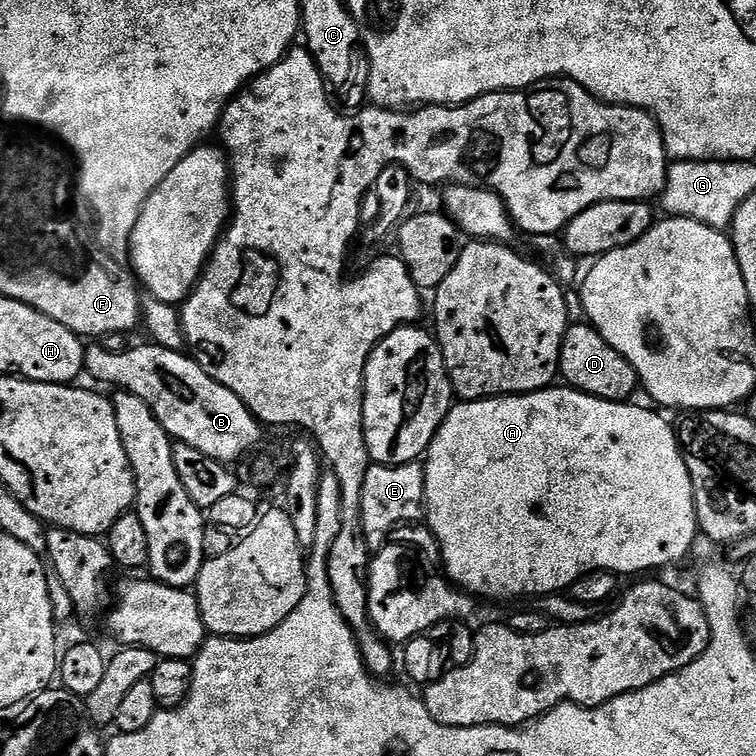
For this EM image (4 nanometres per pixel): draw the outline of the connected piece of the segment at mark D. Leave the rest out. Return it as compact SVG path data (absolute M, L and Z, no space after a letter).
M587 322L573 323L564 336L564 345L560 351L561 377L565 376L567 383L577 392L588 392L603 400L627 401L628 396L635 388L638 388L638 377L634 366L606 342L606 338L597 328L593 328Z

